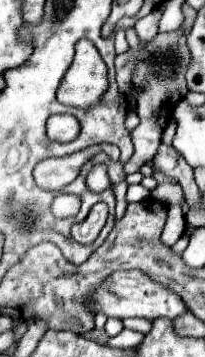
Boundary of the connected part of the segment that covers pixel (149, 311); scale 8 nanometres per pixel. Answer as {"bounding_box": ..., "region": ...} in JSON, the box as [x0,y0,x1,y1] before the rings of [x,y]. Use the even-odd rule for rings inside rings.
{"bounding_box":[91,270,187,320],"region":[[[125,270],[125,272],[117,272],[111,274],[103,286],[99,286],[93,292],[93,302],[91,302],[91,310],[97,312],[105,312],[107,316],[115,316],[115,318],[147,318],[147,320],[157,320],[157,318],[177,318],[187,310],[185,302],[171,292],[167,286],[155,282],[153,278],[149,278],[143,270]]]}

